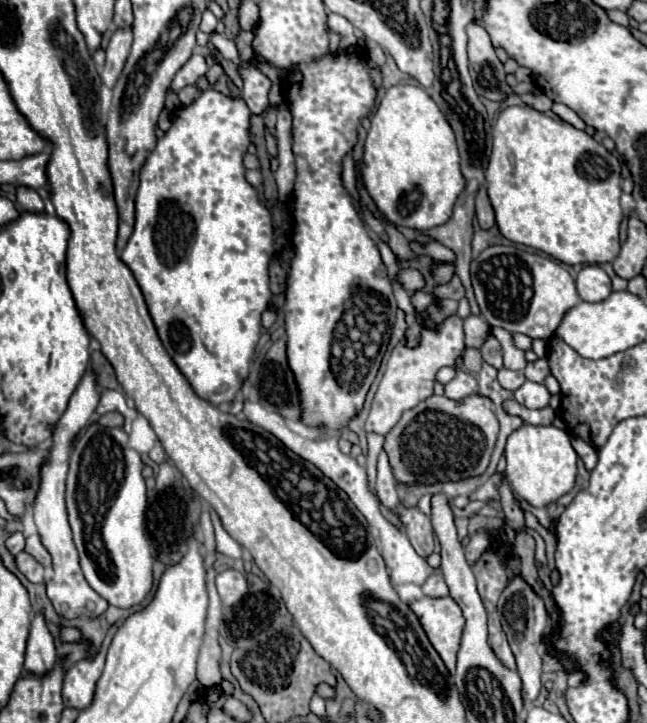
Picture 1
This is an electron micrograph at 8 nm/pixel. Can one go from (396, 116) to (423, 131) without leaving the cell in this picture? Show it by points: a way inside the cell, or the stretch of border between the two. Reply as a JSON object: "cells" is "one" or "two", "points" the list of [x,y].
{"cells":"one","points":[[410,132]]}

